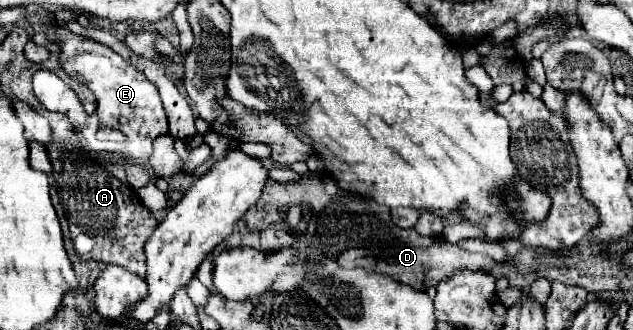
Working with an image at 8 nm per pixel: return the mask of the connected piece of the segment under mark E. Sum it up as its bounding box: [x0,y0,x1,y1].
[55,27,169,161]

